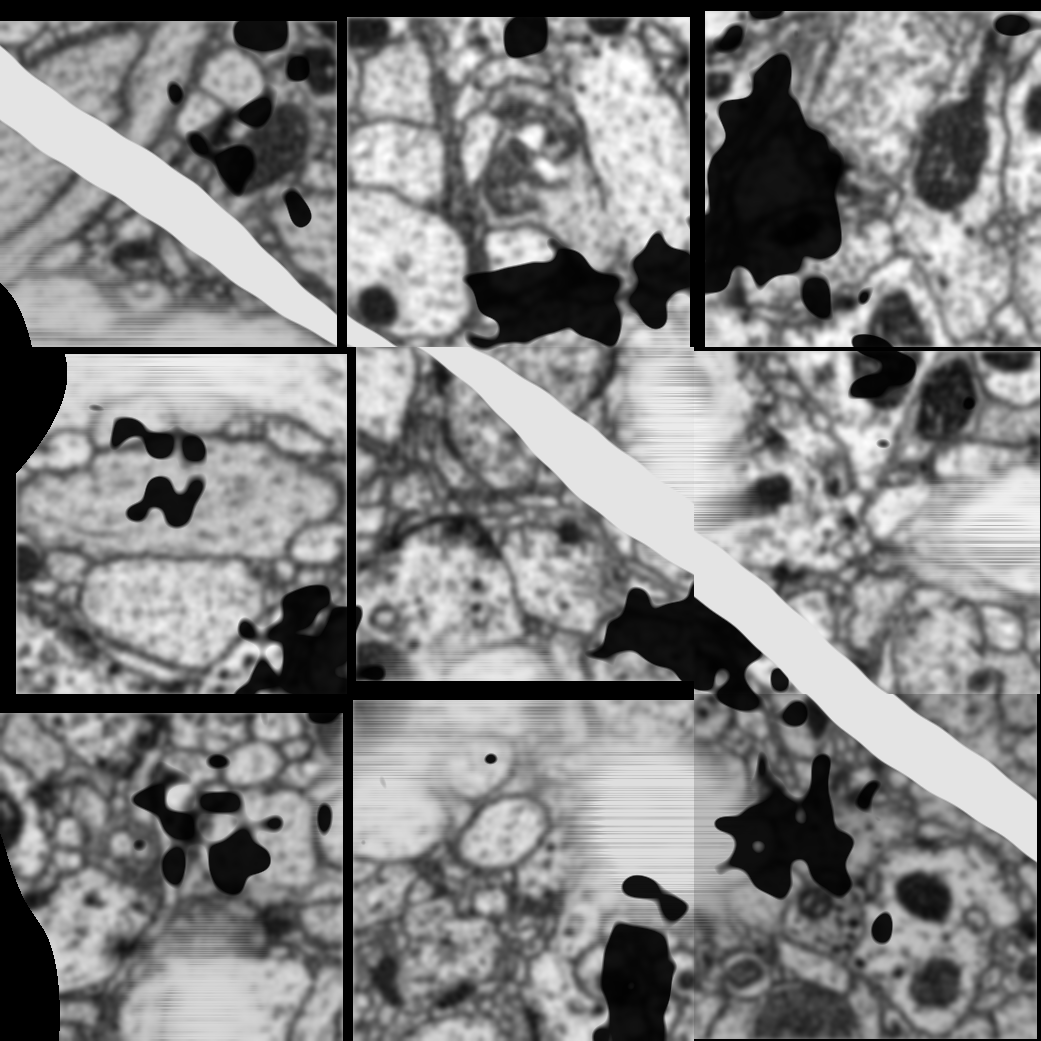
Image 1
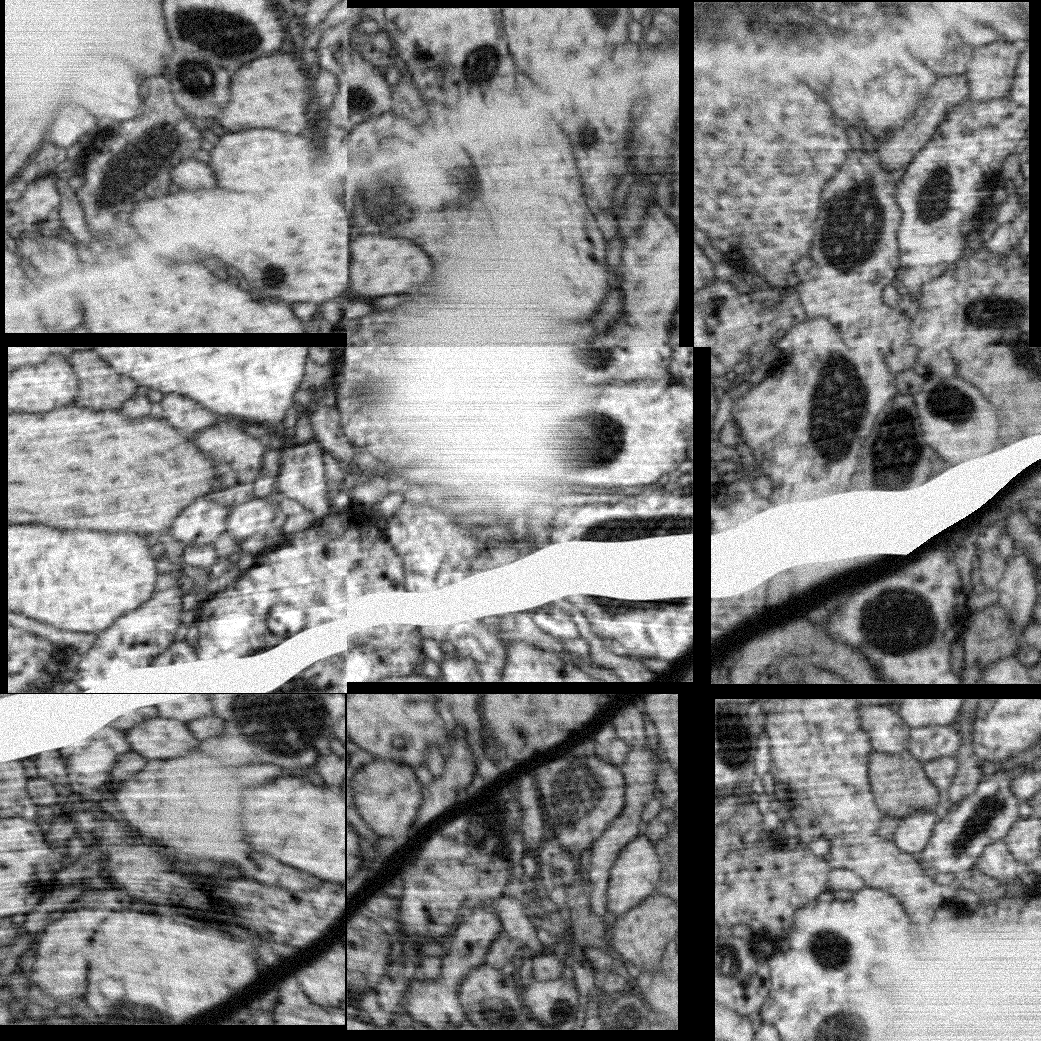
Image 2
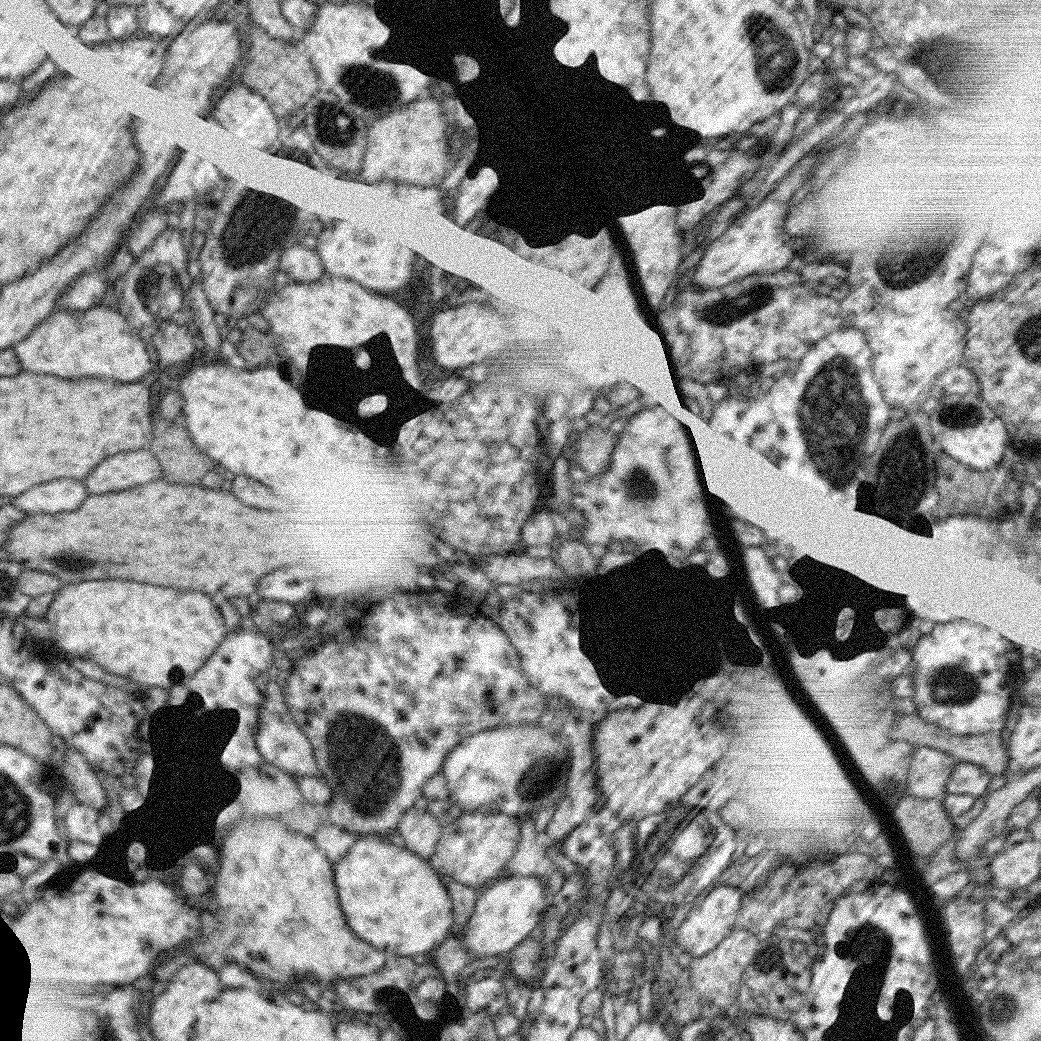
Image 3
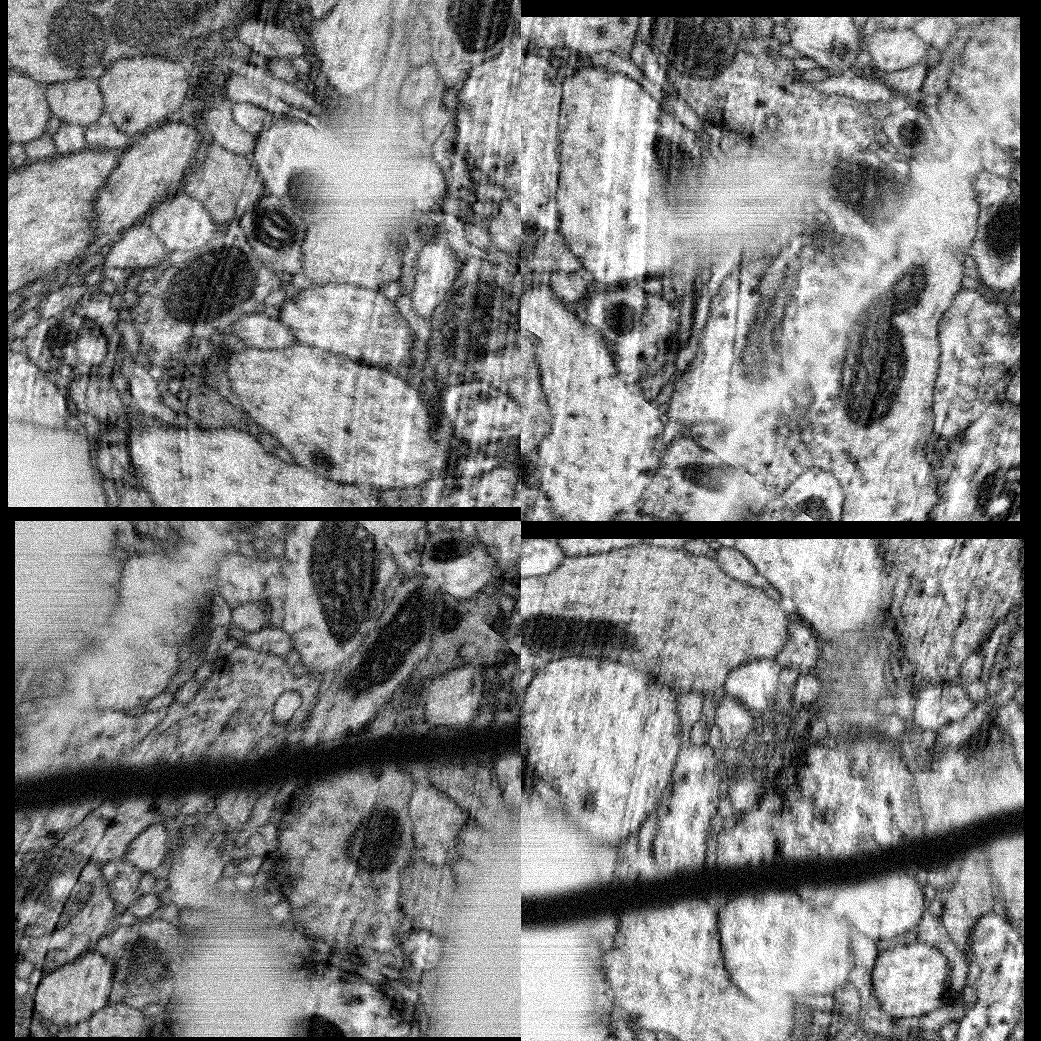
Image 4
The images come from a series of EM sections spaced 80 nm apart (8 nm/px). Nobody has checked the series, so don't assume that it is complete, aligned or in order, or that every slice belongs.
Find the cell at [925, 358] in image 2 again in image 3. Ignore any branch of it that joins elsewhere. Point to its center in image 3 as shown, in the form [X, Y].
[957, 382]

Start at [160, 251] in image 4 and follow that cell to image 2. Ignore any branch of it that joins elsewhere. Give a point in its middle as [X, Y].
[72, 125]

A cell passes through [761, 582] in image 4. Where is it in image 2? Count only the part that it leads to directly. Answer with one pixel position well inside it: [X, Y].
[184, 414]

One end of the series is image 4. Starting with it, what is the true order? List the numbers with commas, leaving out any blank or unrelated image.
4, 3, 1, 2

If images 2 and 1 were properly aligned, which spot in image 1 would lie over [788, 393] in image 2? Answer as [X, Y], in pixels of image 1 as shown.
[842, 338]

